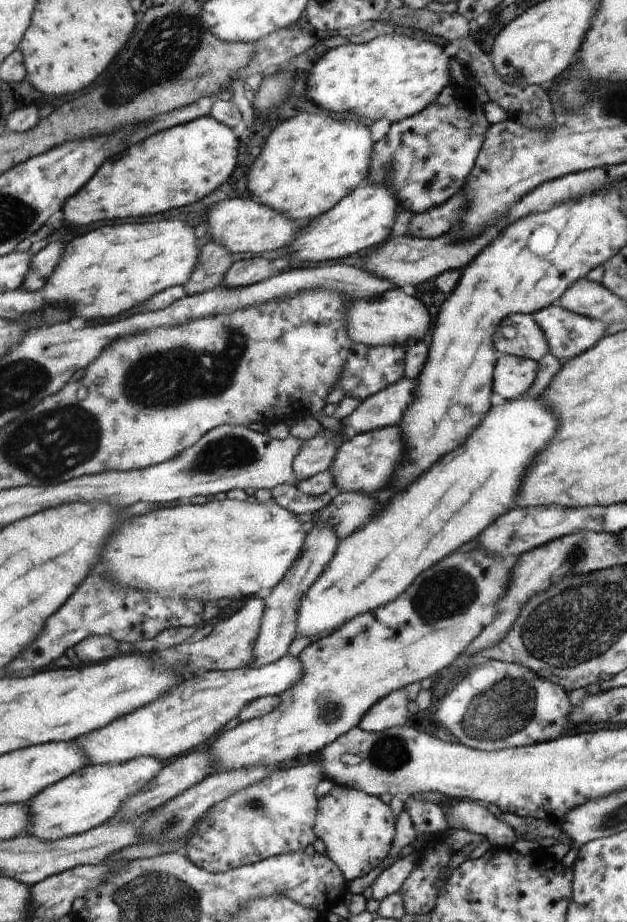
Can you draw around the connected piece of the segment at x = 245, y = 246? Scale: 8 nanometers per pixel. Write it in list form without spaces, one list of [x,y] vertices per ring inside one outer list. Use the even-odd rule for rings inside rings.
[[[230,198],[224,202],[218,202],[212,206],[206,214],[207,233],[212,241],[224,245],[231,254],[235,252],[250,252],[250,254],[260,254],[260,252],[274,252],[278,248],[287,248],[288,243],[292,243],[298,237],[301,228],[297,221],[291,221],[282,216],[281,213],[274,212],[274,209],[261,205],[254,199]]]

